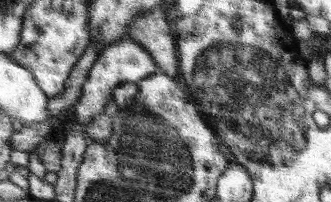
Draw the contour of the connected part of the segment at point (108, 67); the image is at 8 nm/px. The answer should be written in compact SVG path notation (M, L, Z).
M125 36L125 38L115 41L98 55L97 61L89 69L87 81L83 84L82 93L74 106L75 122L81 124L85 129L85 126L95 119L95 115L104 114L103 106L109 100L113 100L115 88L119 84L123 84L125 81L138 83L143 78L158 72L159 69L151 54L139 42L133 40L131 36Z

